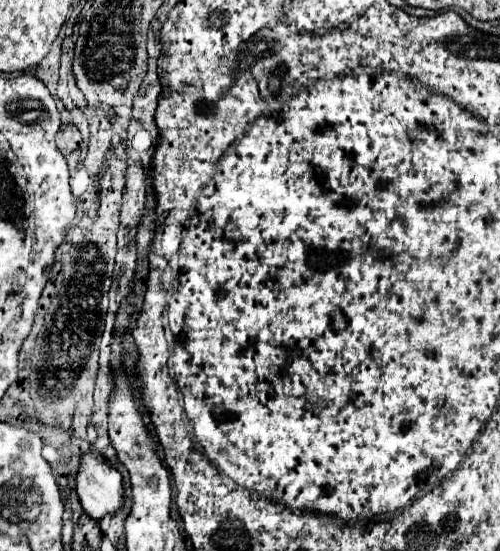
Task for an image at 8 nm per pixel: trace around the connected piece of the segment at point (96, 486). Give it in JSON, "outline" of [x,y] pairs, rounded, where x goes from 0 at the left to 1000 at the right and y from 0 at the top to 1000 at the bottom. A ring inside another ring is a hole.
{"outline":[[[174,822],[154,858],[154,895],[170,931],[202,953],[210,935],[230,935],[250,917],[250,887],[242,858],[206,829]]]}

